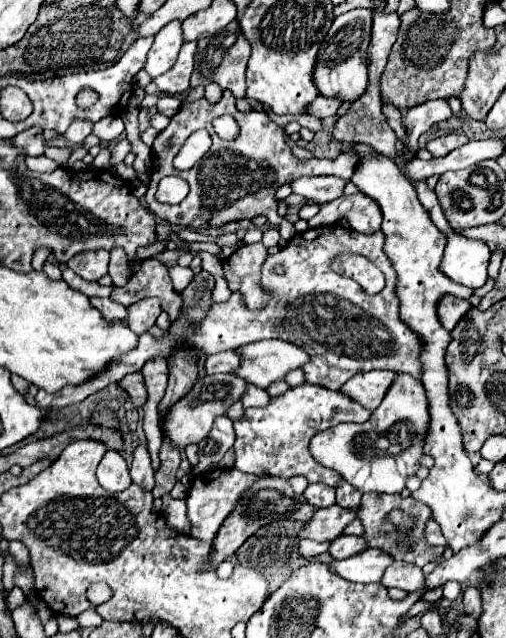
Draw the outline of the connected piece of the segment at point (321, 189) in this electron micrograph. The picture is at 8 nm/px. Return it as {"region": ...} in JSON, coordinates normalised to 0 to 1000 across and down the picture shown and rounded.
{"region":[[[589,277],[573,287],[573,293],[601,309],[617,309],[632,318],[652,318],[676,306],[684,284],[672,277]]]}

